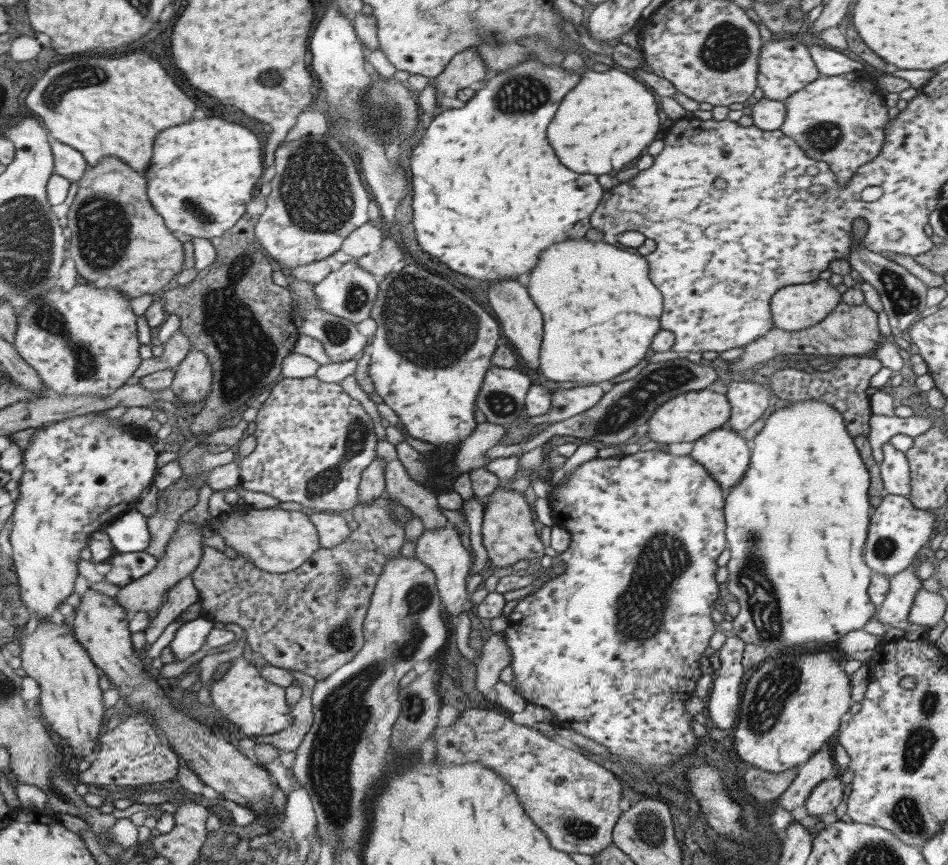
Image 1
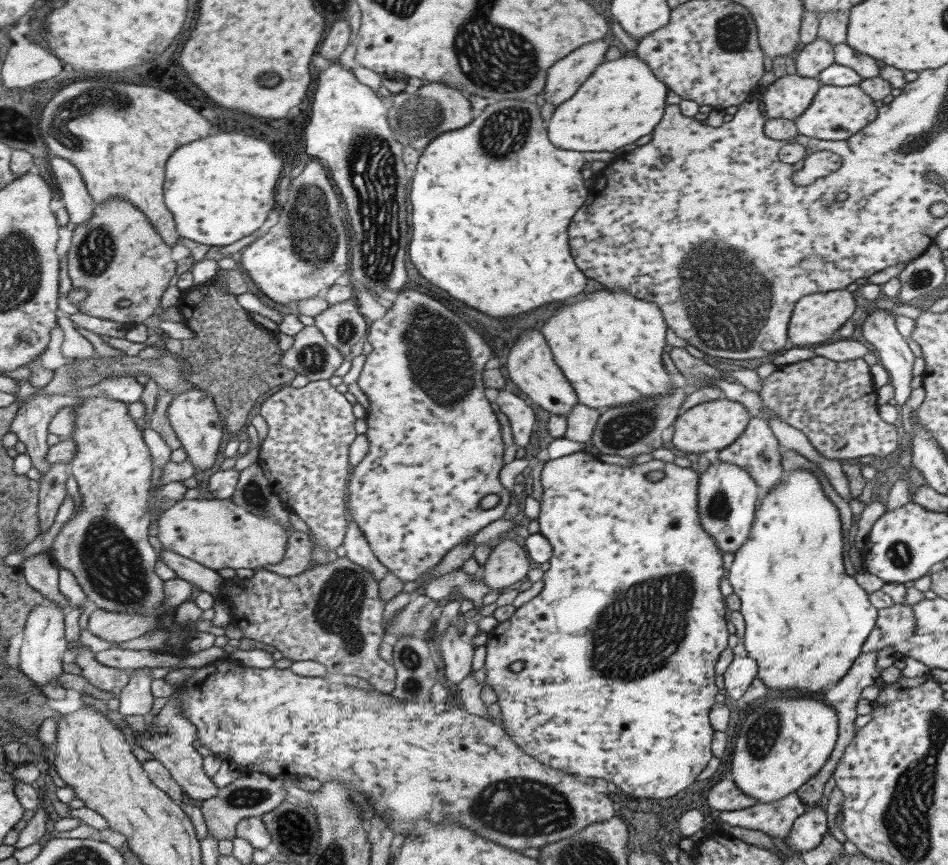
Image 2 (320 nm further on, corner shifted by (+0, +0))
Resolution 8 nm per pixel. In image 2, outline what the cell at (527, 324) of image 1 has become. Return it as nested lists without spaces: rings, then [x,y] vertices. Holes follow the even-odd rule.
[[[527,330],[519,336],[519,340],[511,346],[511,352],[503,360],[505,376],[517,385],[517,388],[528,396],[528,401],[539,405],[550,414],[566,416],[570,408],[578,402],[575,391],[561,374],[559,367],[555,364],[548,344],[545,344],[543,335],[533,330]]]

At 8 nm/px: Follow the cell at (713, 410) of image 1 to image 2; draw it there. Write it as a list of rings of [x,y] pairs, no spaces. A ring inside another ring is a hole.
[[[725,397],[696,404],[676,416],[671,444],[677,450],[691,454],[702,454],[707,450],[719,451],[739,438],[750,417],[750,413],[740,402]]]

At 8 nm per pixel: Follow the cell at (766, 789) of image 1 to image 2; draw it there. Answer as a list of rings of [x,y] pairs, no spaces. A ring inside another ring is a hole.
[[[722,779],[716,782],[705,796],[705,804],[713,810],[730,811],[741,810],[753,806],[756,802],[749,796],[745,796],[731,780]]]

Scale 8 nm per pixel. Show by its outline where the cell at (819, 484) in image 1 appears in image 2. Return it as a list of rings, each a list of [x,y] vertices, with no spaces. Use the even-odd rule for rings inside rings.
[[[794,469],[787,474],[783,482],[779,481],[757,504],[747,540],[734,552],[733,561],[729,566],[727,581],[740,602],[739,613],[743,616],[744,636],[741,640],[747,656],[755,660],[757,665],[756,677],[769,688],[769,692],[787,693],[787,695],[821,695],[827,684],[835,684],[859,656],[863,643],[873,628],[877,610],[871,606],[868,595],[883,586],[883,581],[866,571],[860,571],[854,577],[845,574],[845,566],[841,558],[841,523],[835,505],[827,499],[819,487],[819,481],[807,469]]]

